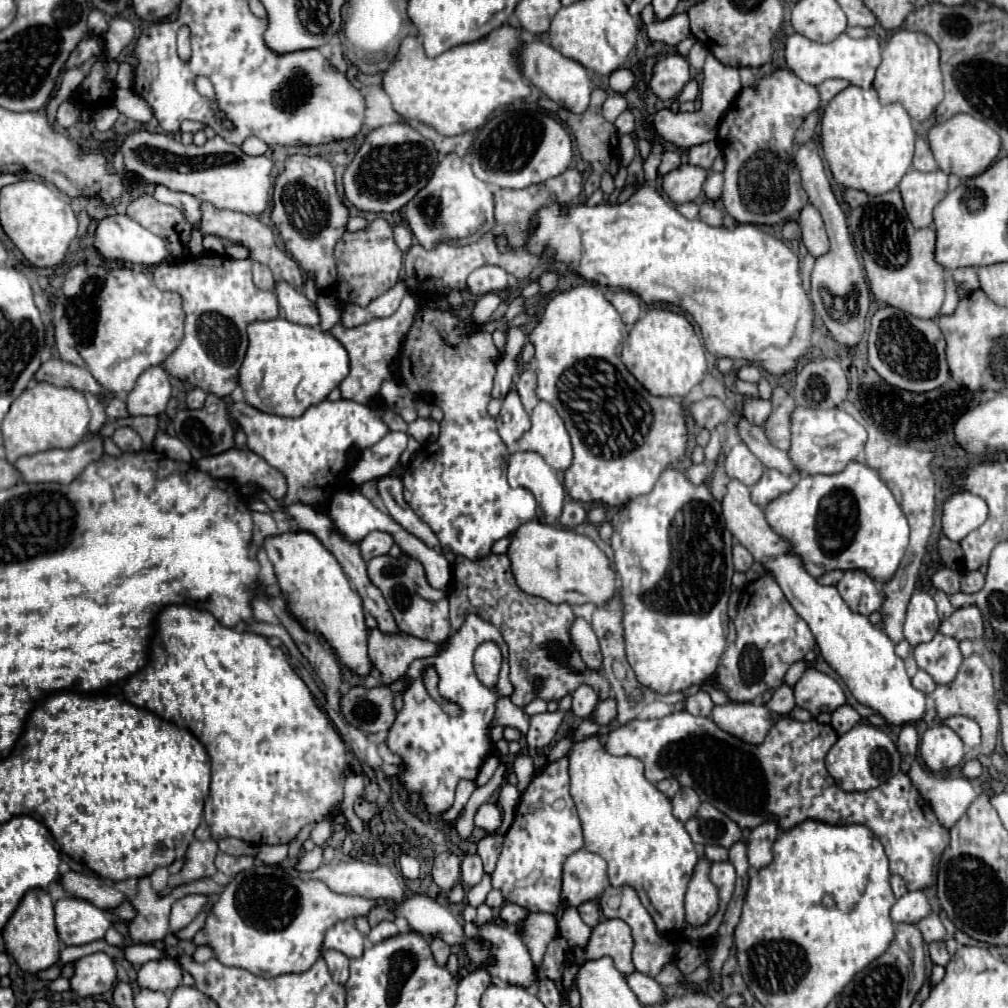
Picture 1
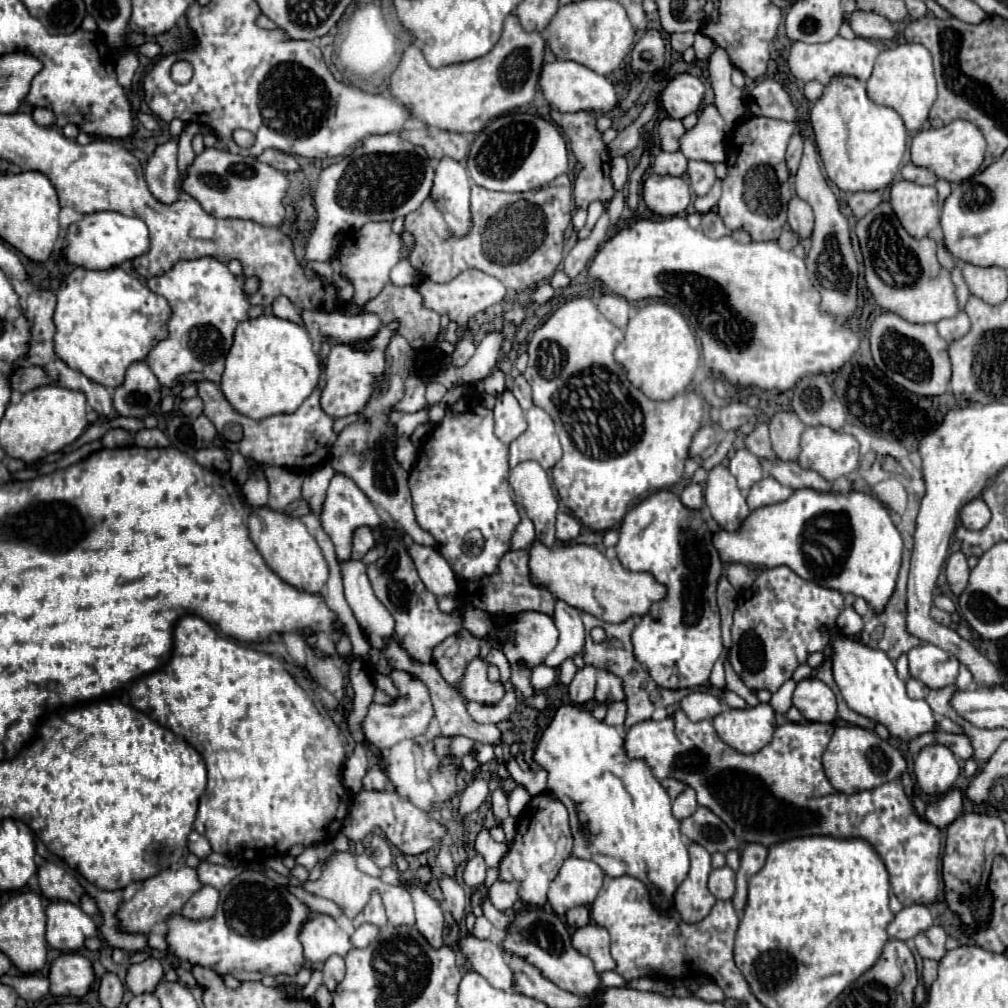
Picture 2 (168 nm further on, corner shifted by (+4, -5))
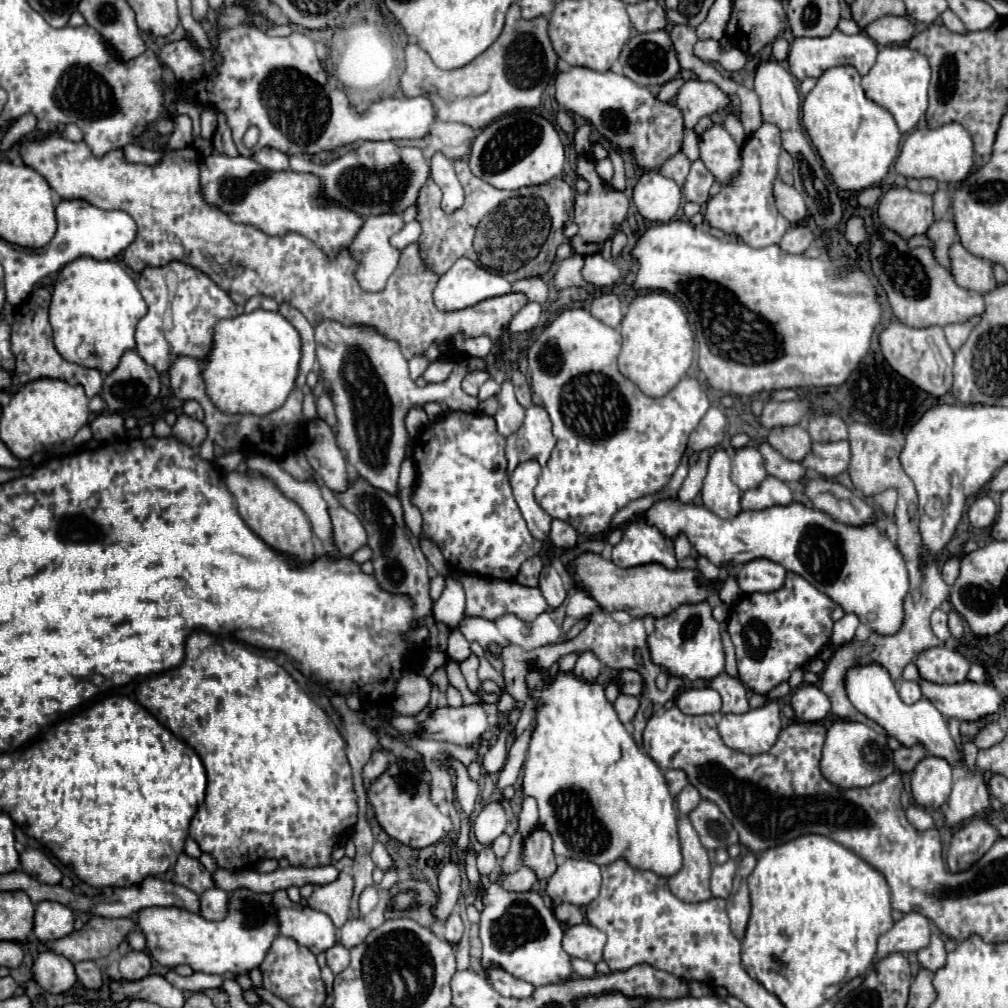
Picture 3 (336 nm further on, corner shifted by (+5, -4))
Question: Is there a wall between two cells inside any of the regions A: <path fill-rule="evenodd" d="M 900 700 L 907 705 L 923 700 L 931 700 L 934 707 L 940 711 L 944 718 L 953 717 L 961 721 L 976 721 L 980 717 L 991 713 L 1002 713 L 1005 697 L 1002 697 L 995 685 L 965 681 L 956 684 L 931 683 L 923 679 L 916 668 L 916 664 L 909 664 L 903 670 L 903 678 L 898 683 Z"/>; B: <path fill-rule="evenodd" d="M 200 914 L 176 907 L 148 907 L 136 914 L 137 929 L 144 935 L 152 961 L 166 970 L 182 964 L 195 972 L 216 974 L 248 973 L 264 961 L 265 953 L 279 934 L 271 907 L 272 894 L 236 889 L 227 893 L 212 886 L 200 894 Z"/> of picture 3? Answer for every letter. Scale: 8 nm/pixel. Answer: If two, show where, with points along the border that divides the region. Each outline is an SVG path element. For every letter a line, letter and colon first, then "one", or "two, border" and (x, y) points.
A: two, border (902, 679), (913, 680), (919, 687), (923, 697)
B: two, border (229, 894), (228, 911), (224, 918), (210, 920), (200, 914)

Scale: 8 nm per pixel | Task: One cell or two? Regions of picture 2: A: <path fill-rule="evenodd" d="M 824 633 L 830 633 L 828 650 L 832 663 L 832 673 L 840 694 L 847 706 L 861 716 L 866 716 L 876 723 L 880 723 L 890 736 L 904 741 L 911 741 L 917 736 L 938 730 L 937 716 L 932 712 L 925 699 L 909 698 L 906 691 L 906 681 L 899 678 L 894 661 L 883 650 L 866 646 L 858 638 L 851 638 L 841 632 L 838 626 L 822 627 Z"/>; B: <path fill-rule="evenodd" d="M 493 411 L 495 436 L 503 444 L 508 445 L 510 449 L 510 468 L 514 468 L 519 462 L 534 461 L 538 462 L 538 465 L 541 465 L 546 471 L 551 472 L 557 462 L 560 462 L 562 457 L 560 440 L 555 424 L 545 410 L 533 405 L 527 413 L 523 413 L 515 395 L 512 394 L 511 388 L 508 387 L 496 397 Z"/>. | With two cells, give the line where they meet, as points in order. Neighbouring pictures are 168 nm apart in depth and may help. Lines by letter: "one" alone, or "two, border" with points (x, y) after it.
A: one
B: two, border (526, 413), (525, 421), (527, 427), (508, 445)

